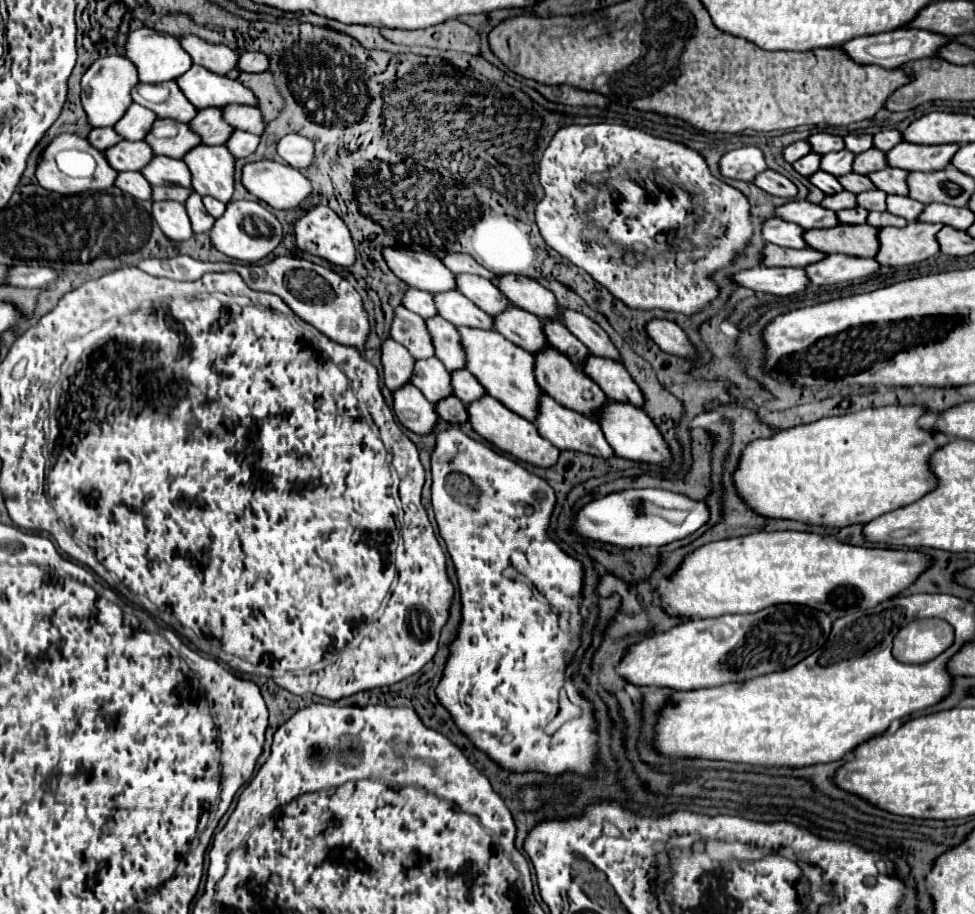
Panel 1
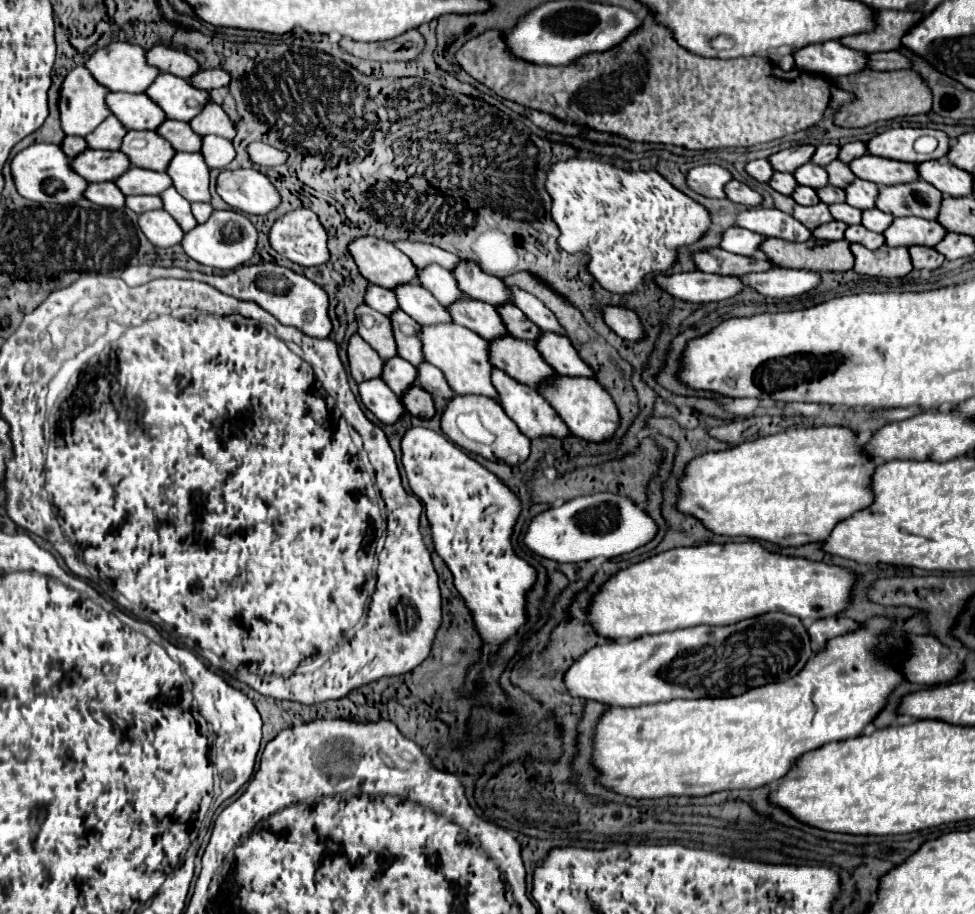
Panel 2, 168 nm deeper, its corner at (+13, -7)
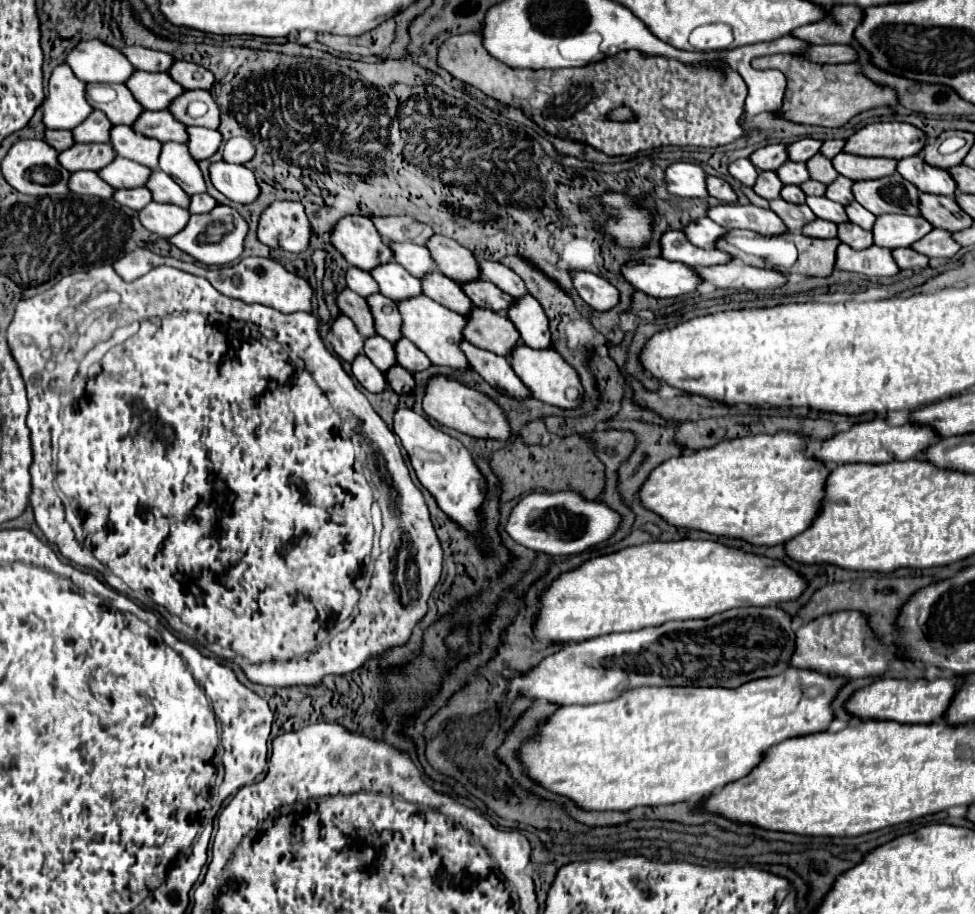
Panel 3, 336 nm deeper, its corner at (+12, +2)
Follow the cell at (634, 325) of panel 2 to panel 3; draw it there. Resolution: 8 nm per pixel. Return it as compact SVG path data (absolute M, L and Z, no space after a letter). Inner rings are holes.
M571 271L573 287L579 297L597 311L607 311L619 303L619 291L603 277L589 271Z

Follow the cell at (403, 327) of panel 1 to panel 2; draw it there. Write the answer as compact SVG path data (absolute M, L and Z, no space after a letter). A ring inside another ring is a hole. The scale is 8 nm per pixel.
M366 304L356 308L358 316L358 334L384 358L398 356L396 340L392 336L392 324L388 324L388 316L368 308Z

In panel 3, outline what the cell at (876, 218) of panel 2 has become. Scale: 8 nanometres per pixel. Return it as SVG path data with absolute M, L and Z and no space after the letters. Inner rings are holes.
M853 201L853 203L849 203L847 207L845 207L845 213L847 213L847 217L849 217L849 221L851 223L855 223L855 225L859 225L859 227L863 227L865 231L871 231L873 229L873 225L875 225L875 215L871 215L865 207L861 207L857 201Z

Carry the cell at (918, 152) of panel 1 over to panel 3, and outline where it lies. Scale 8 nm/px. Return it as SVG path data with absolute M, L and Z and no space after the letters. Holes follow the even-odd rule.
M839 153L831 159L835 171L841 177L847 177L851 181L863 181L863 179L881 179L895 173L897 161L893 159L869 159L869 157L855 157L849 153Z

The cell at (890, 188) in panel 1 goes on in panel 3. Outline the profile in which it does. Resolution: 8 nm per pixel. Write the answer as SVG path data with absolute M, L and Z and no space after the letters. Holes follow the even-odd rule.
M837 177L835 183L827 185L827 191L825 191L825 197L835 201L835 203L841 203L841 205L849 205L853 201L853 195L851 195L851 181L845 179L845 177Z

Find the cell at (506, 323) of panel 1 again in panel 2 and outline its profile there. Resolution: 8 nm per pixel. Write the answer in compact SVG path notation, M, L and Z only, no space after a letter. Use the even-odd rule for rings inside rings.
M466 298L448 306L448 310L454 318L454 324L470 328L484 340L496 340L496 336L508 336L508 328L504 328L504 322L500 320L500 314L492 304Z

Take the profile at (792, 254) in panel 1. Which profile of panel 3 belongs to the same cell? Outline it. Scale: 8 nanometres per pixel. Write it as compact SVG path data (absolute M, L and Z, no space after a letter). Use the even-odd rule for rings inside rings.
M665 231L659 239L661 243L661 257L669 261L685 263L687 267L705 267L705 265L717 265L717 263L729 263L729 255L723 251L717 251L715 247L699 249L691 245L683 231Z

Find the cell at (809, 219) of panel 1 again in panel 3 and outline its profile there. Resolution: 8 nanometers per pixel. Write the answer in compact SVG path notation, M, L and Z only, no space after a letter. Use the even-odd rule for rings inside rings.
M715 205L707 209L707 217L725 229L749 229L759 235L781 235L787 231L785 223L771 209L755 205Z

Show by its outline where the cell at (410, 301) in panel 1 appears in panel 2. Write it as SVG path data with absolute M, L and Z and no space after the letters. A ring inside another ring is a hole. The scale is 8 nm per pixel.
M368 286L368 292L366 292L366 304L386 316L390 316L392 312L400 310L398 304L396 304L396 294L392 290L386 290L386 288L380 288L380 286Z

